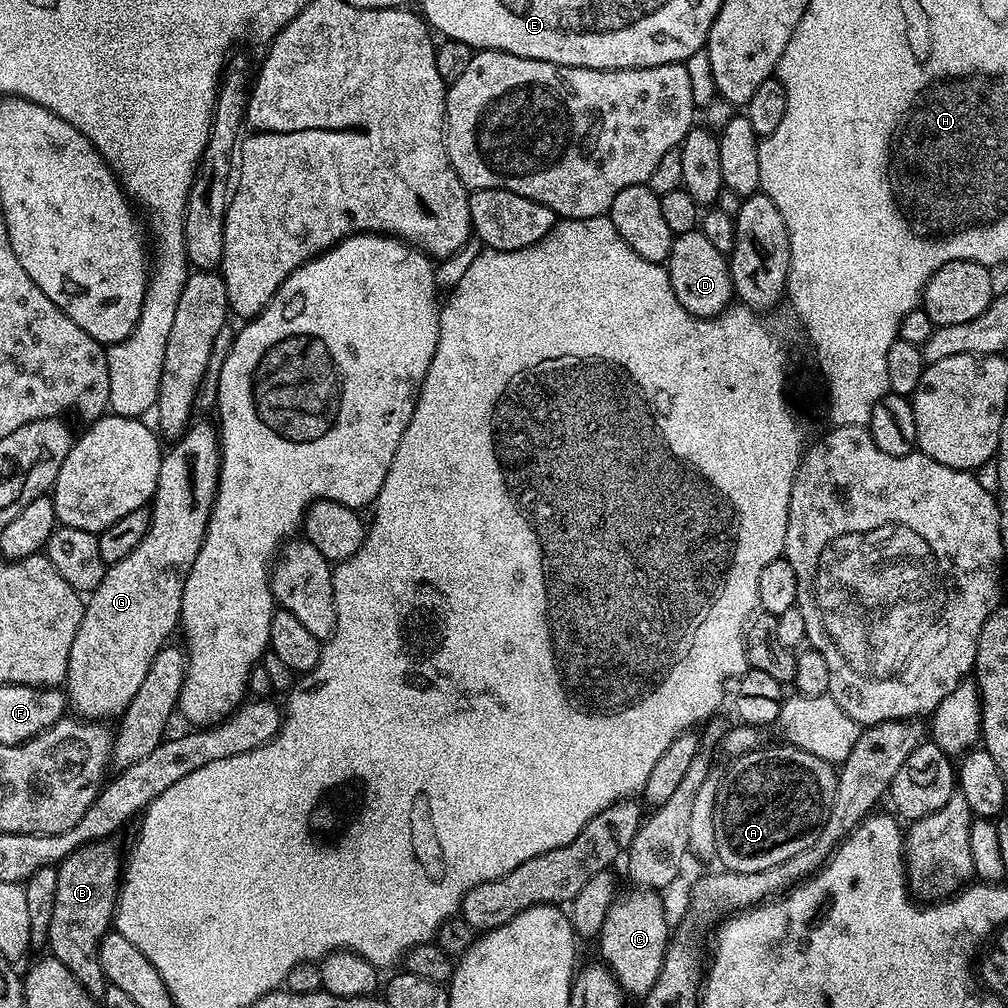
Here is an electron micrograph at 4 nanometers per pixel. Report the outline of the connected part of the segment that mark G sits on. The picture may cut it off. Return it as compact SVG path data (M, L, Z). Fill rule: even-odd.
M193 423L191 427L184 432L173 443L173 448L163 453L160 469L158 470L158 486L156 493L152 495L150 501L150 526L146 530L146 534L142 538L142 542L138 542L138 546L134 546L134 550L130 550L126 554L126 558L122 558L122 562L107 565L102 582L98 582L98 586L87 597L84 613L82 614L82 622L78 626L78 634L74 634L74 646L70 646L70 658L68 659L68 678L66 681L66 695L71 711L77 717L83 718L88 722L108 722L113 718L119 718L124 715L128 709L128 703L134 698L134 694L138 694L138 686L142 686L142 681L146 679L146 670L150 670L150 662L154 662L154 654L158 654L158 650L162 650L165 644L169 643L172 631L177 631L180 623L180 611L182 610L182 590L186 586L186 578L190 574L190 566L194 566L194 558L198 558L198 550L202 550L202 542L206 534L206 526L208 525L208 515L212 509L212 502L216 497L216 479L220 477L220 437L218 428L215 423L197 424Z

